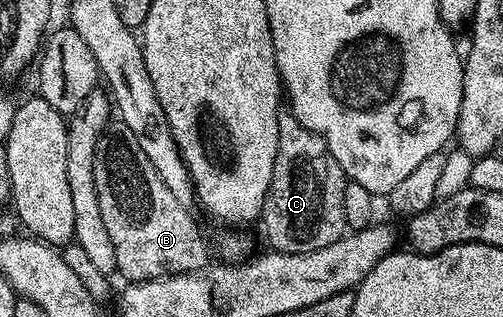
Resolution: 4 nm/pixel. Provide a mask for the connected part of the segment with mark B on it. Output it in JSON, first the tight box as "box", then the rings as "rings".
{"box":[94,127,210,282],"rings":[[[111,127],[96,142],[94,159],[96,198],[100,198],[100,214],[116,250],[117,275],[137,282],[202,271],[207,267],[210,252],[197,222],[190,217],[191,209],[176,202],[172,190],[164,186],[132,130],[117,127]]]}

